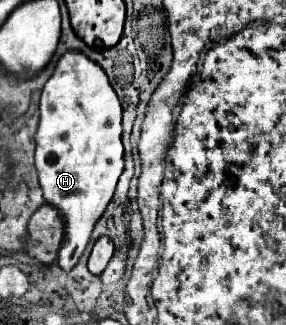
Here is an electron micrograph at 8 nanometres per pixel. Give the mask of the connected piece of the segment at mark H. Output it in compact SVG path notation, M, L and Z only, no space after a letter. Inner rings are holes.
M67 51L57 67L53 77L45 83L43 95L41 95L41 121L35 135L37 151L35 151L35 167L39 173L39 183L43 189L43 197L49 205L57 207L59 215L65 221L65 237L57 255L57 263L63 271L71 271L79 257L83 255L91 231L97 223L97 219L105 213L119 175L123 173L123 143L121 143L121 103L117 99L117 93L113 91L105 71L95 65L91 59L87 59L79 51Z

